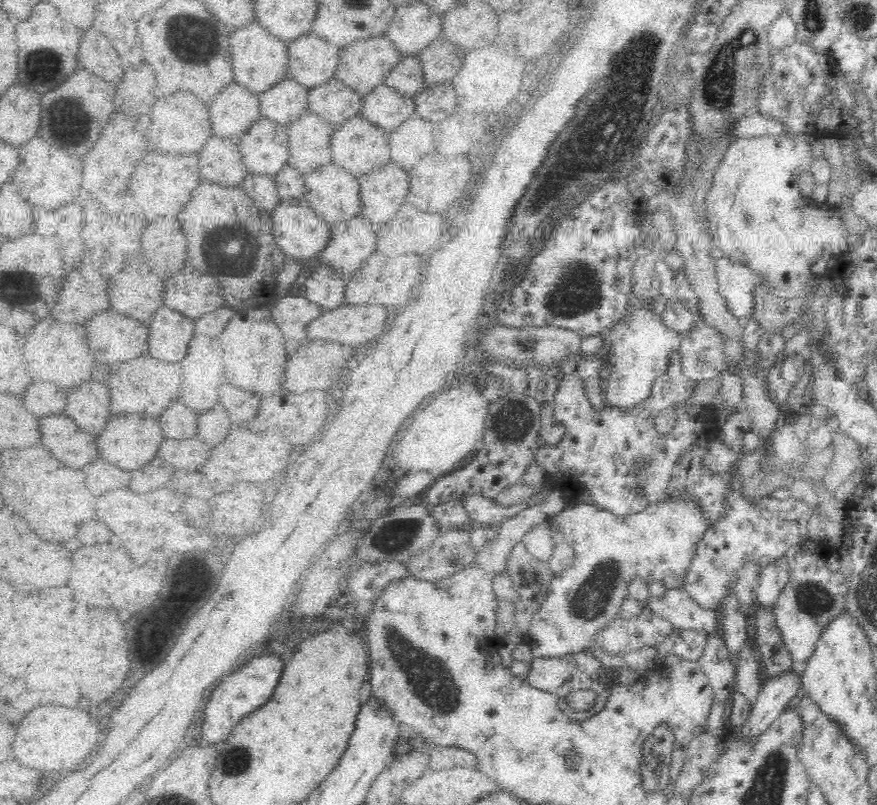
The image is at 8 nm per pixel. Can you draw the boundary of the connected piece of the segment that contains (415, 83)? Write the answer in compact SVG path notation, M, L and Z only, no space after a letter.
M402 55L400 60L385 74L384 84L395 88L401 95L413 97L424 84L418 58Z

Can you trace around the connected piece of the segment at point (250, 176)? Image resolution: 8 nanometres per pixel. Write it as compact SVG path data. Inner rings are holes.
M248 172L240 186L255 202L256 207L265 212L277 206L284 192L275 178Z

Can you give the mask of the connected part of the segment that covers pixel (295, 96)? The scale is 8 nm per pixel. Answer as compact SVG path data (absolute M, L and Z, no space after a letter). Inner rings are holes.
M289 77L284 78L260 94L260 114L286 125L307 113L307 110L302 110L305 105L302 102L306 102L307 92L308 88L304 85Z

